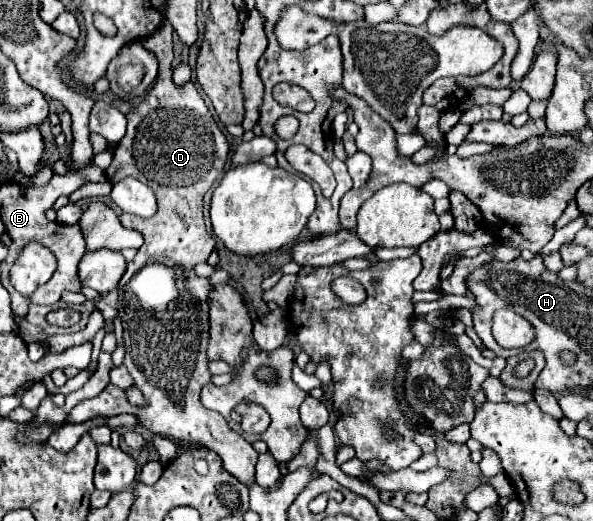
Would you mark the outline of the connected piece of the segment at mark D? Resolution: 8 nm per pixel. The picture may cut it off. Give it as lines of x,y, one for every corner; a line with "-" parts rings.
163,18
161,26
151,34
139,40
147,50
151,50
159,60
159,76
149,90
149,94
143,98
143,102
133,108
127,114
127,134
121,138
113,152
113,162
105,170
107,180
117,182
123,176
135,176
143,184
147,184
155,196
157,196
157,214
151,218
141,216
119,216
121,224
133,230
139,230
145,238
145,244
137,250
135,258
127,264
127,272
119,280
119,318
123,322
123,340
125,340
125,356
129,356
129,370
133,378
133,386
141,390
143,398
147,400
145,406
135,406
127,400
127,390
121,390
113,384
109,384
99,396
91,400
79,402
65,418
63,424
39,424
27,428
23,432
23,444
35,444
35,440
47,440
53,432
63,428
65,424
81,424
95,416
119,416
119,414
133,414
141,426
151,430
153,434
161,434
173,440
185,440
195,442
199,446
205,446
209,450
215,450
221,460
223,468
233,474
239,482
245,486
255,484
255,462
257,452
255,448
237,432
225,424
225,418
217,412
211,412
201,406
199,394
201,388
209,382
211,374
207,370
207,340
209,340
209,320
207,320
207,294
211,290
211,284
207,278
199,278
193,272
193,266
197,262
207,262
209,254
215,248
215,240
207,234
205,222
203,222
203,196
213,186
213,182
223,172
223,166
227,162
229,144
223,132
219,130
217,122
209,114
203,98
199,96
193,82
175,84
171,78
171,62
173,62
173,46
171,46
171,34
173,28

